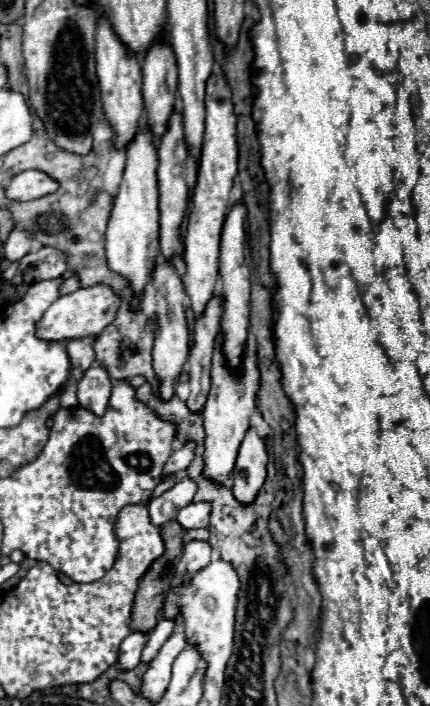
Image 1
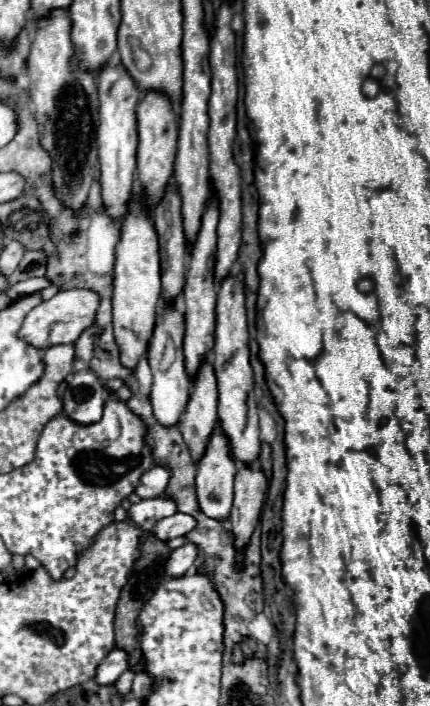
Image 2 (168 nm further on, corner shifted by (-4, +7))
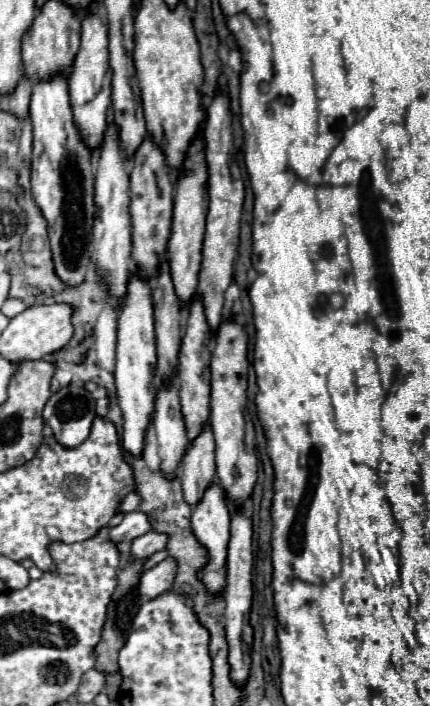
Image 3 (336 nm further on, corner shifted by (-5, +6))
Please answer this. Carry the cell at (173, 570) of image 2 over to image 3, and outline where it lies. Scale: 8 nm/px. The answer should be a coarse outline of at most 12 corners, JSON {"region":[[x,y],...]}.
{"region":[[163,559],[141,575],[141,595],[153,599],[173,587],[177,561]]}

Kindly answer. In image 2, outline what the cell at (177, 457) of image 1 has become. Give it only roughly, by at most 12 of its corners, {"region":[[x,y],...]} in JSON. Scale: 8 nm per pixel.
{"region":[[154,466],[142,474],[136,492],[142,500],[166,490],[170,470]]}

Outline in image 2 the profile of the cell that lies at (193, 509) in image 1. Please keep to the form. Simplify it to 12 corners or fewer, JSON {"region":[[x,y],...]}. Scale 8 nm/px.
{"region":[[188,514],[156,522],[152,534],[168,542],[188,534],[196,520]]}

